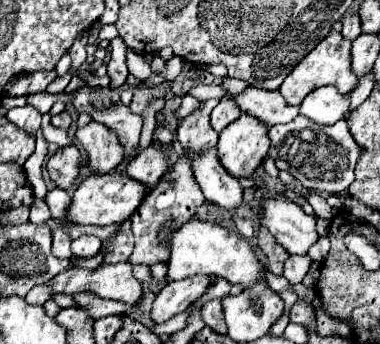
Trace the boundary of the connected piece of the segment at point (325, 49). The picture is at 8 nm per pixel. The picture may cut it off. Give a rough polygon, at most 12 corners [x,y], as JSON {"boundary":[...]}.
{"boundary":[[331,30],[285,78],[291,106],[333,84],[357,86],[351,42]]}

